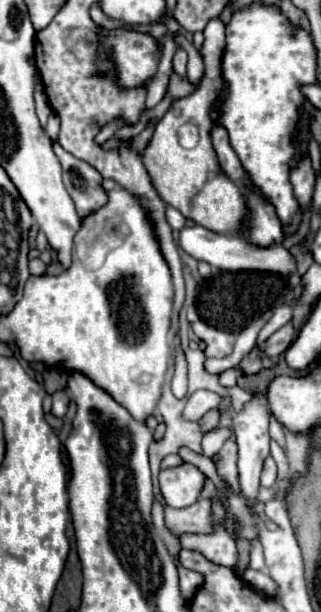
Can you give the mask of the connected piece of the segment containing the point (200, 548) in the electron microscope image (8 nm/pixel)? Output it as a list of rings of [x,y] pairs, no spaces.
[[[217,529],[211,535],[205,535],[203,539],[197,537],[181,537],[181,547],[201,553],[207,561],[223,567],[233,567],[237,563],[237,547],[235,539],[225,529]]]

